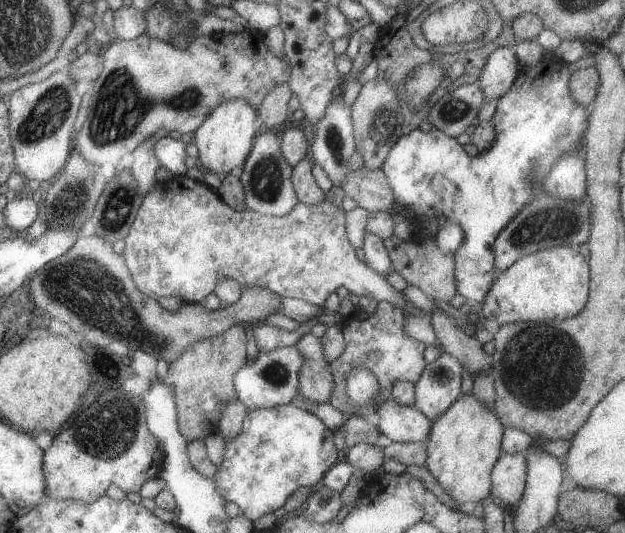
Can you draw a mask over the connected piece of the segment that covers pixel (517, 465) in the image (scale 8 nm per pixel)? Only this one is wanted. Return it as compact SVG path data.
M525 449L520 452L500 454L490 472L490 494L503 502L508 509L515 504L525 490L527 460Z

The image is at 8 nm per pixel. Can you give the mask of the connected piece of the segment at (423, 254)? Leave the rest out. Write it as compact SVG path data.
M395 235L382 239L382 243L395 272L398 272L408 284L413 284L415 288L419 288L421 292L424 292L427 298L449 302L455 296L457 289L454 279L455 273L453 272L454 254L441 252L437 245L433 246L433 238L429 238L425 242L425 246L423 246L423 240L413 242L410 238L409 241L404 242Z

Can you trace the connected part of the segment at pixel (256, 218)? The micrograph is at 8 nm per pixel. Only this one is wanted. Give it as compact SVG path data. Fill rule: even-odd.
M187 176L157 182L144 195L125 238L123 258L135 286L147 298L175 297L186 304L201 303L211 294L221 278L231 278L239 286L260 286L279 297L301 299L322 306L327 294L343 286L350 293L371 300L389 302L403 312L413 312L408 298L391 287L384 276L360 259L358 250L345 236L344 211L333 207L327 199L309 206L298 202L279 217L259 214L251 209L236 211L219 198L215 189Z

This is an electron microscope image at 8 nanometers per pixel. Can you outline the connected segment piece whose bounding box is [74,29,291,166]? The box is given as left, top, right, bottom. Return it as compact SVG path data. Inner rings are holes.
M252 29L239 30L235 34L199 36L185 50L173 48L163 40L149 38L145 33L129 41L114 39L101 51L101 70L91 83L89 114L79 130L79 138L74 141L75 151L90 165L115 166L125 154L139 146L140 140L155 134L155 130L167 130L170 134L188 139L201 126L209 111L221 102L245 100L247 106L257 112L267 92L277 84L288 82L291 74L289 60L277 58L277 54L265 46L263 35L263 32Z

